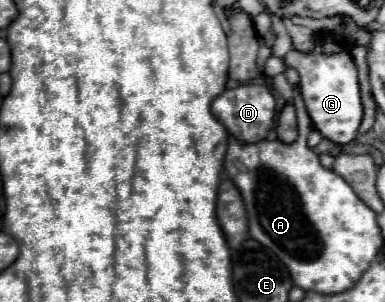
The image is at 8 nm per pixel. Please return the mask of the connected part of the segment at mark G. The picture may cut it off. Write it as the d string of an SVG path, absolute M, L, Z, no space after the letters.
M320 34L316 38L316 48L308 54L288 52L284 56L286 66L292 66L300 74L300 88L306 112L310 116L312 128L322 134L322 138L334 144L350 144L358 136L358 126L362 122L362 104L358 90L358 72L352 56L346 52L346 44L332 34Z

